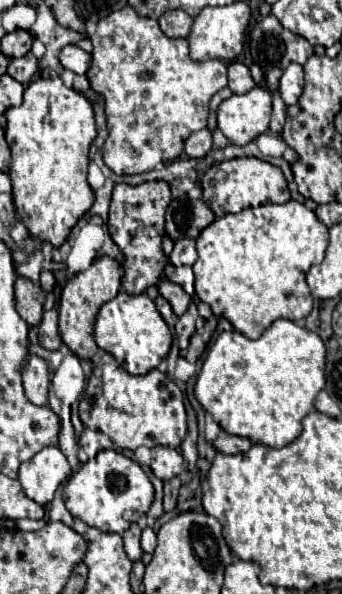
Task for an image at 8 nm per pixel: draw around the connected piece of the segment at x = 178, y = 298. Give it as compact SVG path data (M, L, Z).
M162 276L160 282L158 282L158 292L160 292L160 296L164 296L172 304L172 310L178 316L186 312L190 296L180 288L180 284L172 284L170 280L164 280L164 276Z

